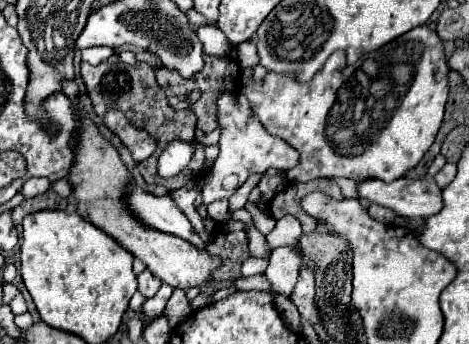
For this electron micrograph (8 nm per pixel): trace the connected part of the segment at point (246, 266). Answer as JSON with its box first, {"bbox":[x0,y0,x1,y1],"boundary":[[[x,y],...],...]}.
{"bbox":[241,257,268,277],"boundary":[[[249,257],[241,267],[241,272],[244,277],[256,275],[257,272],[264,272],[268,266],[268,262],[255,257]]]}

